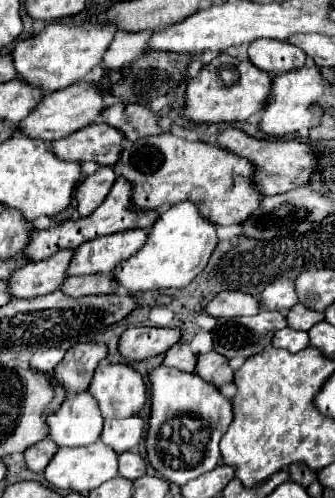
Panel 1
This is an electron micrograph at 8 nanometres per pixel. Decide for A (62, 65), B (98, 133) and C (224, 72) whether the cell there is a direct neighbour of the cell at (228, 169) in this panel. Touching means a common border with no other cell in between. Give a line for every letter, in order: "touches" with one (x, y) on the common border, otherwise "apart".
A: apart
B: touches (120, 155)
C: apart

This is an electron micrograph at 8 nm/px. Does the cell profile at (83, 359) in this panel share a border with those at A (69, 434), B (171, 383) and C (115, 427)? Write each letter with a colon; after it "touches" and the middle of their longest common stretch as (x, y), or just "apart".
A: touches (76, 393)
B: apart
C: apart

